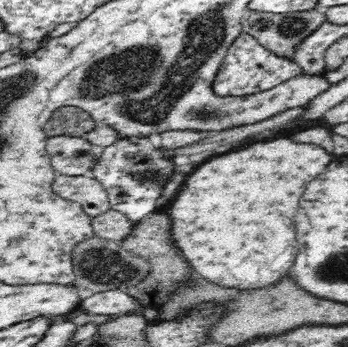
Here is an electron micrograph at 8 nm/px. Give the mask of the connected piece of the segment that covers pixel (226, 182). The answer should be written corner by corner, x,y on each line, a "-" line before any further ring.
278,138
278,140
270,140
270,142
256,142
246,148
232,150
228,154
222,154
222,156
216,156
216,158
204,162
190,176
186,176
186,180
168,206
168,212
171,212
168,216
172,223
173,244
190,262
190,267
199,277
224,288
240,288
240,292
245,292
248,288
262,288
262,286
270,286
270,284
278,282
284,274
288,274
288,270
294,264
294,258
298,254
298,242
296,242
296,234
294,234
294,214
296,214
300,196
304,194
308,182
326,170
326,164
330,164
330,160
332,160
332,156
326,154
326,150
316,144
298,144
298,142
292,142
290,138

